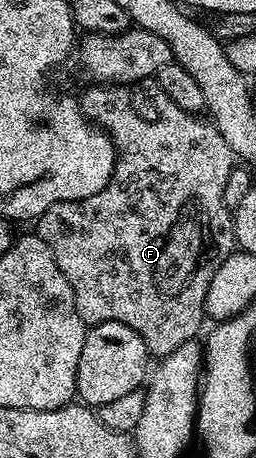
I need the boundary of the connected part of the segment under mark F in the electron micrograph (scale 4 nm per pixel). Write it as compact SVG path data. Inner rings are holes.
M153 80L128 82L126 84L91 84L84 94L78 95L79 107L83 110L83 115L88 122L95 123L99 129L105 131L111 137L111 143L115 146L115 171L109 180L109 184L105 188L101 188L101 192L97 192L97 196L89 196L85 200L77 200L76 202L58 202L53 204L53 208L46 210L37 220L37 233L41 240L45 240L45 244L49 244L49 252L53 252L53 260L57 260L57 268L61 268L61 272L65 272L65 280L69 280L69 288L73 288L73 300L77 304L77 312L82 316L83 321L88 324L96 322L120 322L129 328L133 328L133 332L137 332L137 336L141 336L141 340L145 340L145 348L148 355L154 356L156 359L163 359L166 354L173 352L186 342L192 341L196 337L195 333L203 326L205 321L204 306L206 304L206 293L209 289L210 280L213 279L214 273L217 272L218 266L222 264L232 251L236 249L235 233L233 232L233 224L231 223L232 207L225 204L225 180L229 180L229 172L233 168L233 155L229 144L225 144L225 136L221 136L221 132L217 132L217 128L206 117L199 114L191 114L185 108L181 108L177 104L173 104L173 100L169 100L169 96L165 96L165 92L161 92L161 88Z

